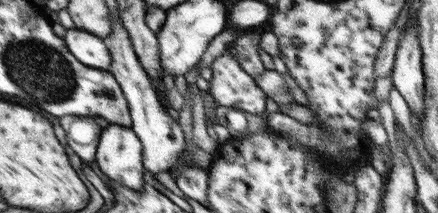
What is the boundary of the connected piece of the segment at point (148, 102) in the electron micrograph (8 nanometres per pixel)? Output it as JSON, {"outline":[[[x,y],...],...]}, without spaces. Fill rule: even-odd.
{"outline":[[[119,16],[110,18],[111,34],[103,39],[104,45],[108,48],[110,54],[110,65],[107,70],[117,80],[126,97],[129,106],[131,126],[142,145],[143,163],[147,171],[154,175],[158,172],[168,172],[171,166],[174,166],[179,158],[179,153],[184,145],[184,136],[178,122],[169,117],[157,95],[151,86],[146,72],[137,60],[137,55],[133,52],[131,41]]]}

